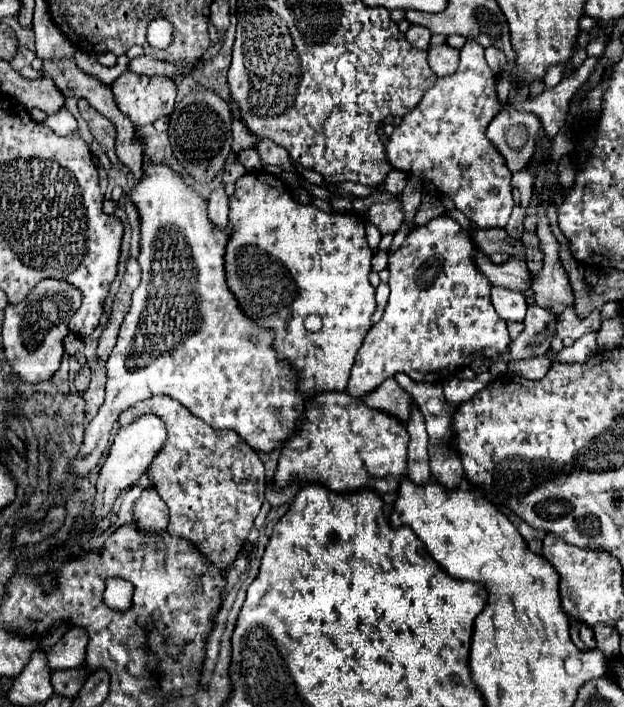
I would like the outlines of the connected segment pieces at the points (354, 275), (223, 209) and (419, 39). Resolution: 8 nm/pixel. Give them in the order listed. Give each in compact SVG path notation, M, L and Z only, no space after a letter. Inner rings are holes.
M250 172L250 174L238 178L236 190L234 190L234 194L230 196L230 242L228 242L228 246L226 246L226 258L224 258L224 260L226 260L226 282L228 282L230 290L234 292L234 296L238 298L240 306L244 308L244 312L246 312L254 322L258 322L258 324L262 324L262 326L270 326L270 328L274 330L274 334L276 334L276 338L274 338L274 350L278 352L280 358L286 358L286 360L294 366L294 370L296 370L298 376L300 376L298 388L300 388L300 392L302 392L306 398L312 398L312 396L322 394L322 392L332 392L332 390L344 392L344 390L346 390L346 382L348 382L348 378L350 378L350 370L352 370L352 364L354 364L354 356L356 356L356 352L360 350L366 332L372 328L372 314L374 314L374 310L376 310L376 300L374 300L376 290L374 290L374 286L372 286L370 280L368 280L368 276L370 276L370 272L372 272L372 264L370 264L372 256L374 256L374 254L372 254L370 246L366 246L364 222L362 222L360 218L350 216L350 214L322 212L322 210L318 210L318 208L314 208L314 206L302 206L300 202L296 202L296 200L292 198L288 186L286 186L280 178L276 178L276 176L272 178L272 174L268 174L268 172L254 172L254 174ZM308 314L318 314L318 316L322 316L324 326L322 326L320 332L314 332L314 334L312 334L312 332L308 332L308 330L304 328L304 318L306 318Z
M220 184L208 198L208 216L218 228L228 226L228 196L224 192L224 184Z
M410 26L410 30L404 34L406 40L418 48L418 50L426 50L430 46L430 30L426 30L424 26Z

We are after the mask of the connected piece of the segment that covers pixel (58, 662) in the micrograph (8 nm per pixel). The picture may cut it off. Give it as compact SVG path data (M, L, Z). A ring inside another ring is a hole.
M80 626L68 628L68 632L62 636L58 644L48 648L48 660L50 668L78 668L86 660L86 646L88 646L88 634Z

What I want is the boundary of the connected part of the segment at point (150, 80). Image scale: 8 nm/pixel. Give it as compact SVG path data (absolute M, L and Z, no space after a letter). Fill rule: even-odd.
M128 70L112 82L112 92L120 112L126 114L134 126L146 126L174 110L178 90L172 78L140 76Z

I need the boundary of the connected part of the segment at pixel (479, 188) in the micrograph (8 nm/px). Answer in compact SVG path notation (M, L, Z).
M466 40L466 44L460 48L458 70L452 76L438 78L436 84L418 102L418 106L402 118L402 124L394 128L388 142L384 144L384 152L392 168L406 172L410 178L418 178L424 184L432 182L438 194L450 196L454 206L464 212L468 220L482 228L504 228L514 208L512 173L506 168L504 158L498 154L498 150L494 150L494 146L490 146L484 134L492 118L502 110L502 102L496 94L496 78L498 74L492 72L484 60L484 48L474 40Z

